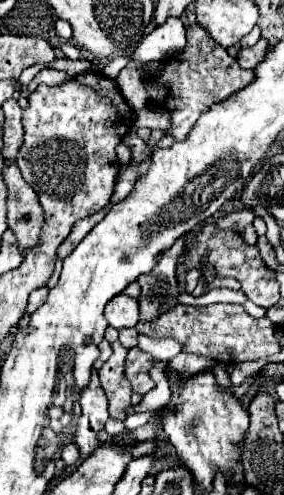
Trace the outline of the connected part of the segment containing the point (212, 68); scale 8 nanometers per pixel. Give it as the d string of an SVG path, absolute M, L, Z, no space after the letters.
M197 24L187 26L187 40L187 48L177 58L171 58L159 74L147 76L141 70L139 62L131 62L121 69L117 77L123 98L135 110L147 104L157 104L165 106L171 112L171 128L167 130L167 134L175 136L177 140L187 138L197 118L207 112L211 104L225 100L227 96L231 96L231 92L237 92L253 80L253 70L243 70L237 64L237 58L231 58L227 54L227 48L219 46Z

